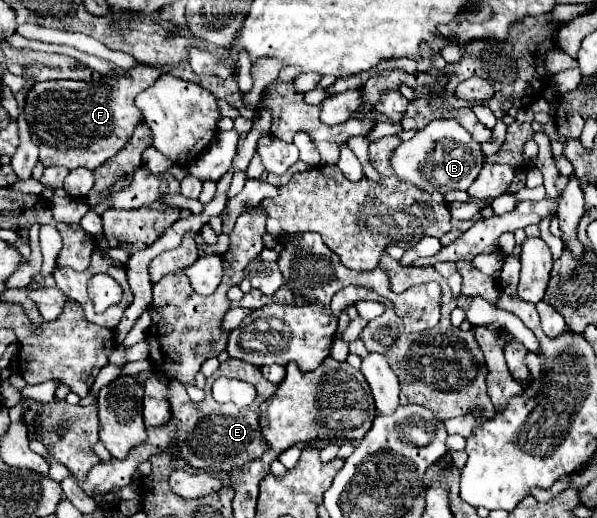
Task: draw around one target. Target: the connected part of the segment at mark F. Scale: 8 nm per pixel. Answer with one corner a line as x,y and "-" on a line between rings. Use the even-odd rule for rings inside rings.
137,64
133,68
115,68
105,74
111,78
93,82
53,80
35,84
35,88
27,94
25,114
31,140
39,146
41,162
45,166
65,166
69,170
79,166
95,170
105,160
115,156
141,122
141,110
135,106
135,96
169,70
169,66
155,68
-
53,136
59,138
53,140

